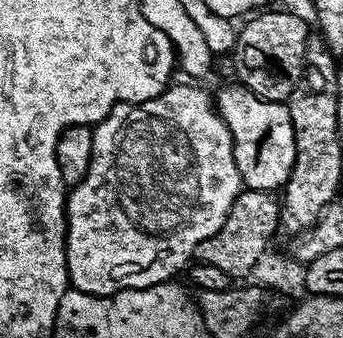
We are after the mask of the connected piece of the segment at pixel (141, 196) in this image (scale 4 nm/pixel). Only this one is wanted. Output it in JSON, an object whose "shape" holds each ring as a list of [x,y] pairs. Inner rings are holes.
{"shape":[[[176,85],[168,86],[167,90],[163,91],[157,97],[146,99],[144,103],[118,103],[115,108],[109,112],[102,121],[94,124],[91,136],[93,137],[93,153],[89,161],[89,169],[85,173],[85,177],[77,184],[76,187],[70,188],[65,195],[65,210],[67,213],[67,278],[70,286],[76,291],[85,293],[86,295],[115,295],[118,291],[136,291],[142,287],[152,287],[158,283],[165,283],[176,278],[175,274],[179,270],[186,268],[192,262],[197,245],[201,245],[201,241],[205,241],[209,237],[213,237],[217,233],[217,229],[221,229],[221,225],[225,221],[225,217],[229,213],[229,209],[233,205],[233,201],[238,197],[241,190],[241,180],[239,178],[239,170],[237,163],[233,157],[233,141],[229,129],[225,125],[223,118],[219,116],[216,104],[199,88],[199,85],[191,85],[195,87],[175,87]]]}

